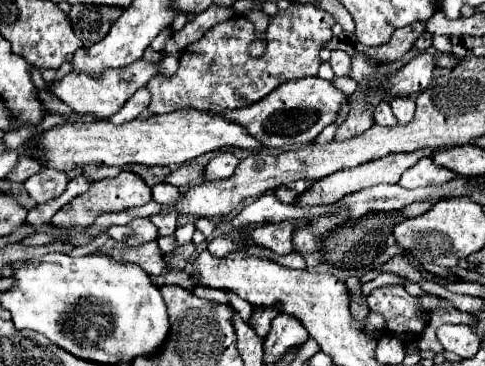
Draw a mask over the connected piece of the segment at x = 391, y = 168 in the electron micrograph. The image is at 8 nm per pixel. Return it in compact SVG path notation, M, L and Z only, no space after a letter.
M423 149L423 151L413 151L407 155L385 155L383 159L373 159L371 163L363 163L363 167L353 167L347 171L337 171L335 175L327 175L327 179L315 181L311 185L311 189L307 189L295 203L295 207L317 207L317 205L331 205L337 203L343 195L361 191L365 187L373 187L377 183L397 183L401 173L405 169L409 169L411 165L415 165L421 157L429 157L433 151L431 149Z

